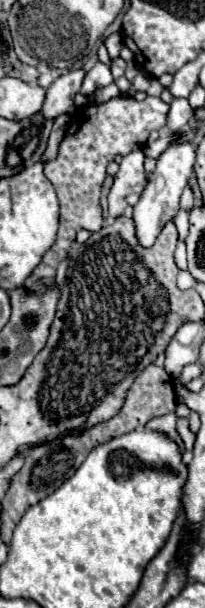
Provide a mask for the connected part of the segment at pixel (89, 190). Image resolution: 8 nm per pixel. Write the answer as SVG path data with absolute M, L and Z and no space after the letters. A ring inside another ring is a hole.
M120 94L102 104L88 104L78 110L80 120L78 126L70 126L60 142L60 154L54 162L44 164L44 176L54 186L60 200L60 228L54 246L44 254L42 262L24 282L26 290L40 290L40 286L48 286L54 282L58 264L68 258L76 232L80 228L100 230L104 224L102 208L100 208L100 190L106 178L106 164L114 160L116 154L128 154L134 150L142 150L152 130L160 130L168 120L168 104L160 98L146 96L144 102L138 102L132 96ZM66 150L66 152L64 152ZM68 154L68 156L64 156Z

